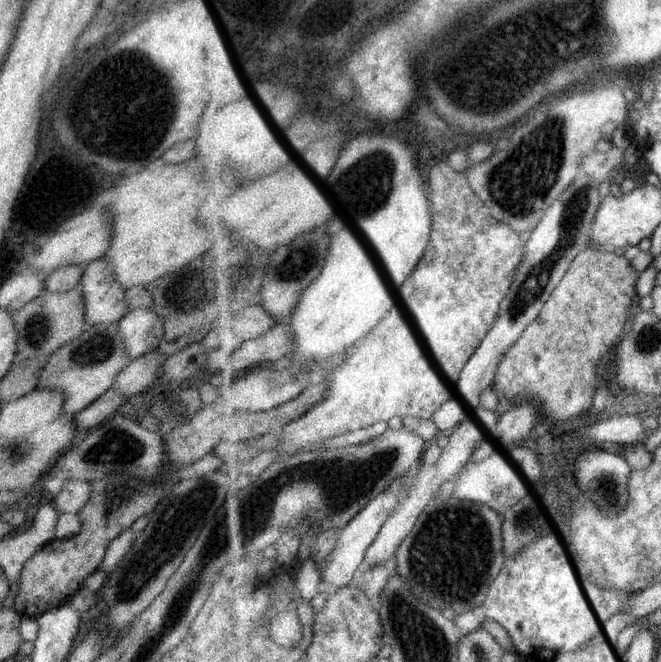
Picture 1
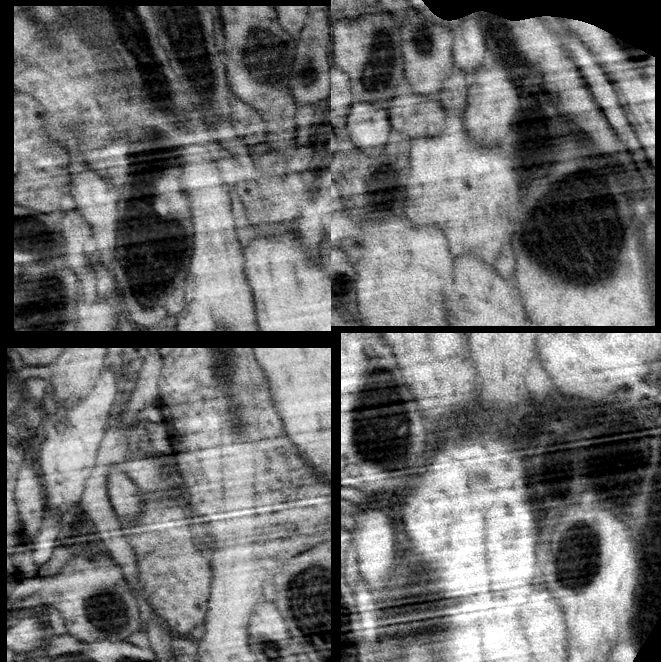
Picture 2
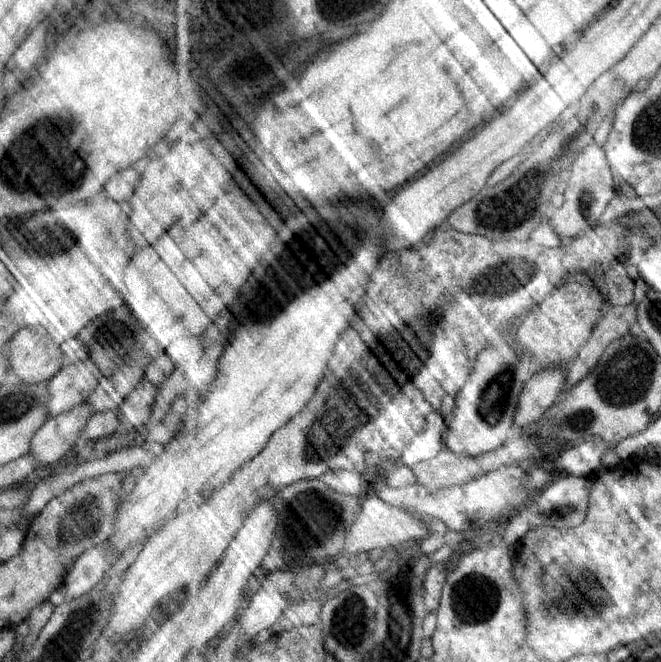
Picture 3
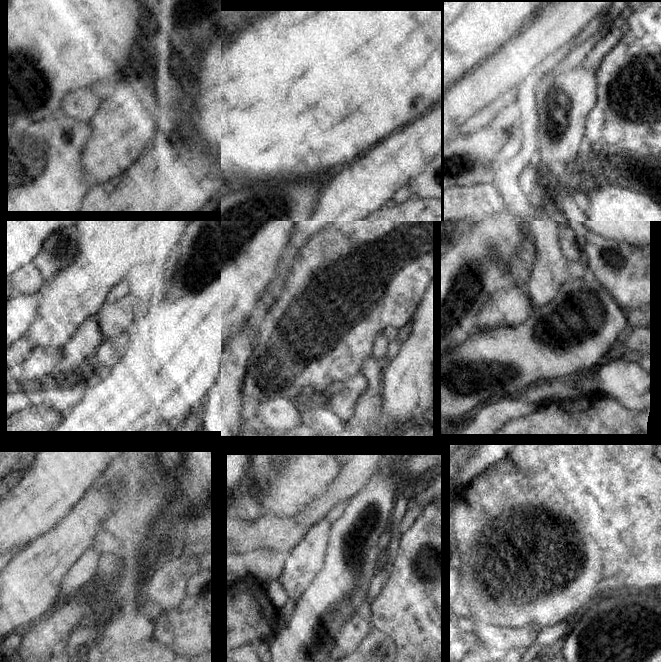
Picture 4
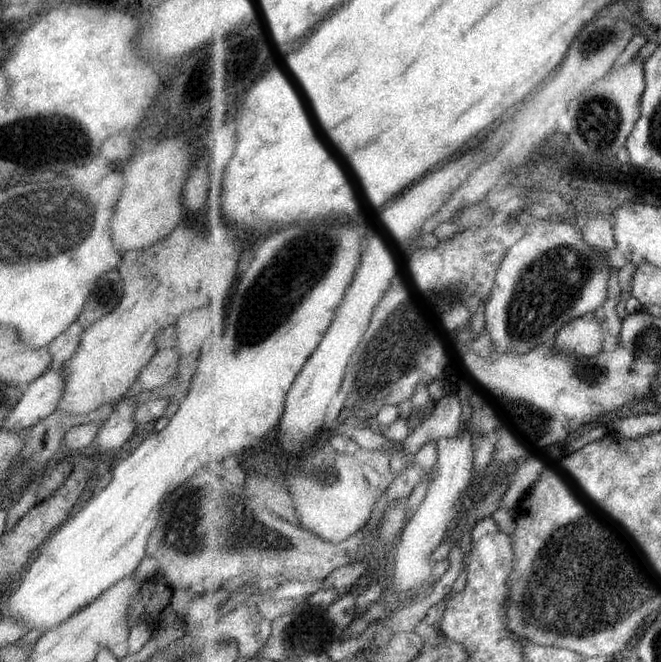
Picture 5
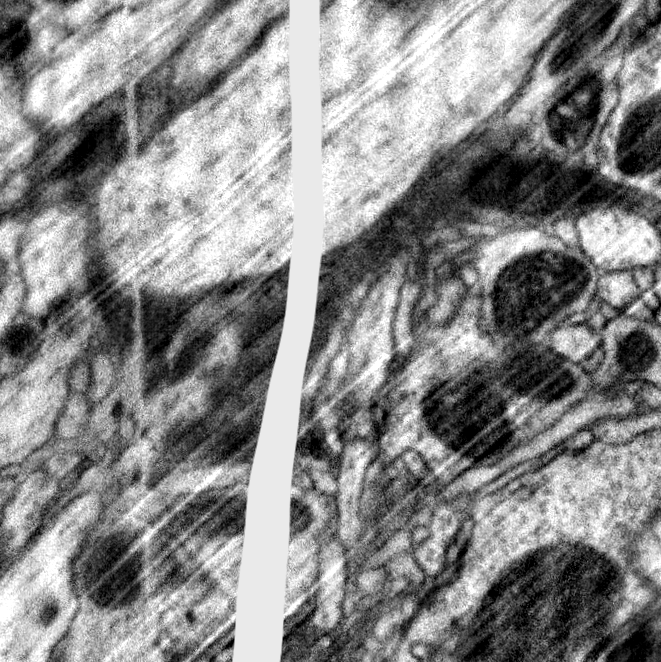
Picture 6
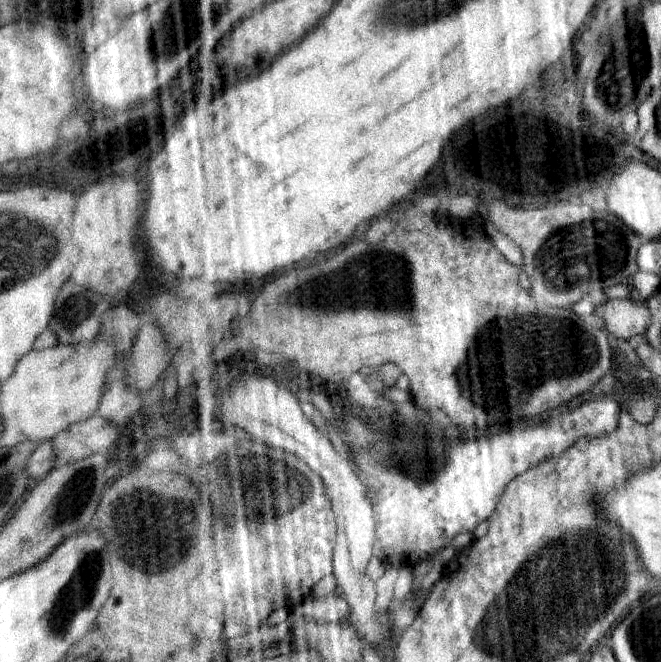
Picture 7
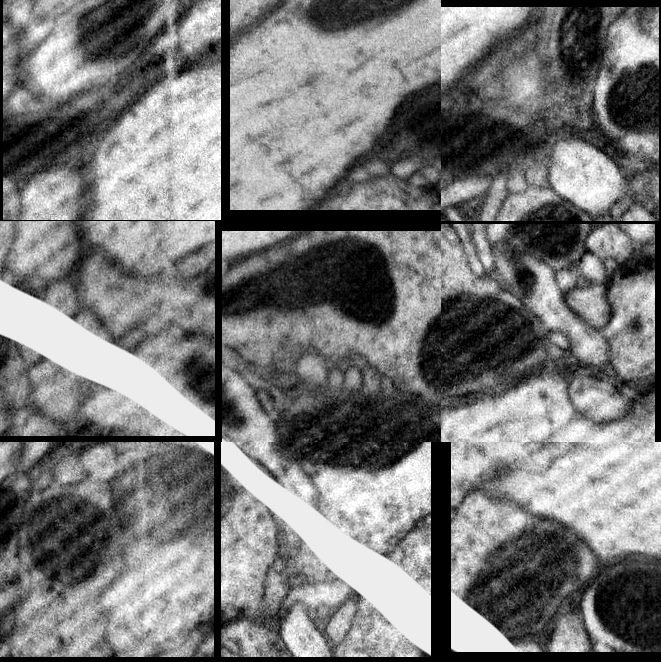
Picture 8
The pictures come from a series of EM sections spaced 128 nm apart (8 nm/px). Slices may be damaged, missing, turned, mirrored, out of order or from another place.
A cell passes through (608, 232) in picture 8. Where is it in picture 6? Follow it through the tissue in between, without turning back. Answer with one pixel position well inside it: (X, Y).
(619, 289)

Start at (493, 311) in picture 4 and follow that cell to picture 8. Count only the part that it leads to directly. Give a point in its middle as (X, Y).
(594, 304)

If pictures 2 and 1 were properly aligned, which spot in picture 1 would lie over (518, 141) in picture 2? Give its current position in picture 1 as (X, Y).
(50, 214)

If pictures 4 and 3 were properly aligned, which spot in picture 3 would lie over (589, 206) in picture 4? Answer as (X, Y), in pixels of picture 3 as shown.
(621, 247)

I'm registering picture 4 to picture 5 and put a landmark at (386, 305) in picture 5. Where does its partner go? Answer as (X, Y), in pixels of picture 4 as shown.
(304, 275)

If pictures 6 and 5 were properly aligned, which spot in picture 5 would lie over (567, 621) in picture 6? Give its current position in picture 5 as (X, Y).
(613, 585)

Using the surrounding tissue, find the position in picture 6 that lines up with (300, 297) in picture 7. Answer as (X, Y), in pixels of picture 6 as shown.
(235, 330)

